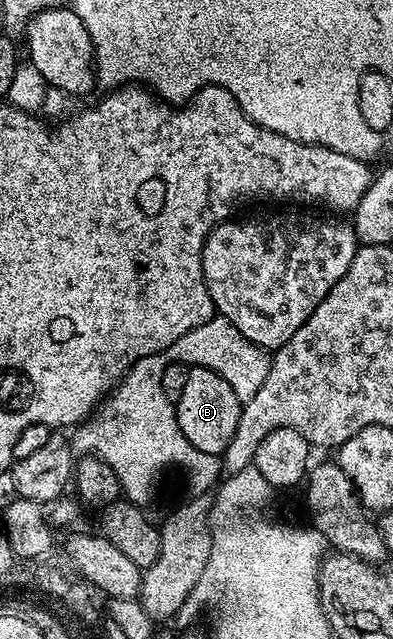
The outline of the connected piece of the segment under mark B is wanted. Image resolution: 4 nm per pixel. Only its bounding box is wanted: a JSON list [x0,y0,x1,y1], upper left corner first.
[176,366,244,455]

